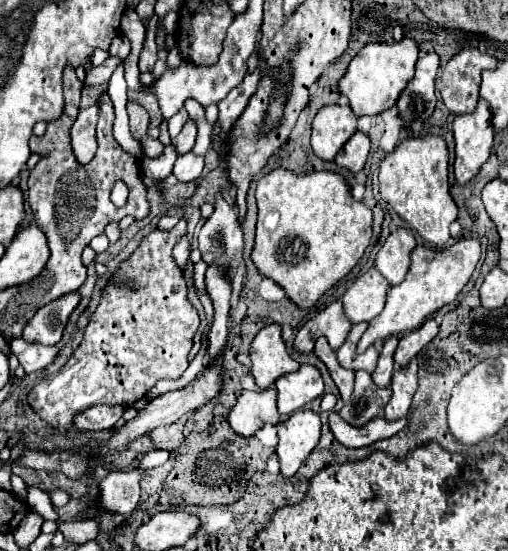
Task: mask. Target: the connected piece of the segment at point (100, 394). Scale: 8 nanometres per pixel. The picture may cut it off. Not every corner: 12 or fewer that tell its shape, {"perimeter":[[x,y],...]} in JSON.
{"perimeter":[[154,229],[106,285],[70,361],[30,407],[70,431],[178,379],[200,319]]}

